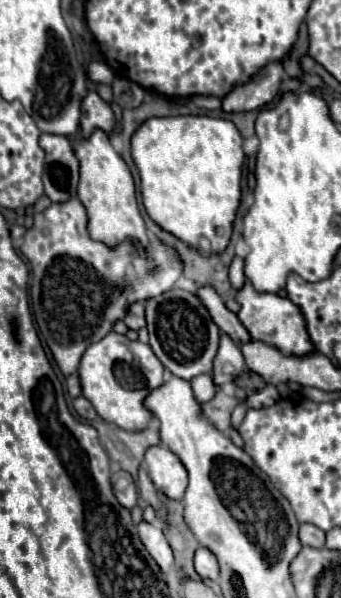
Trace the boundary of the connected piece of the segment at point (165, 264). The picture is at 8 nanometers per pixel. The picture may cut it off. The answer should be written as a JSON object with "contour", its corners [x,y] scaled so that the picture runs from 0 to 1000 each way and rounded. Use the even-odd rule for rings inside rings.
{"contour":[[[223,329],[205,333],[205,339],[152,339],[123,356],[106,356],[100,376],[76,386],[59,420],[94,446],[88,500],[111,550],[188,630],[223,624],[252,580],[293,570],[328,550],[334,537],[358,533],[381,507],[499,487],[516,467],[534,460],[534,440],[522,433],[522,423],[457,400],[434,410],[434,416],[393,416],[381,406],[358,406],[323,416],[305,406],[270,403],[252,386],[252,349]]]}

